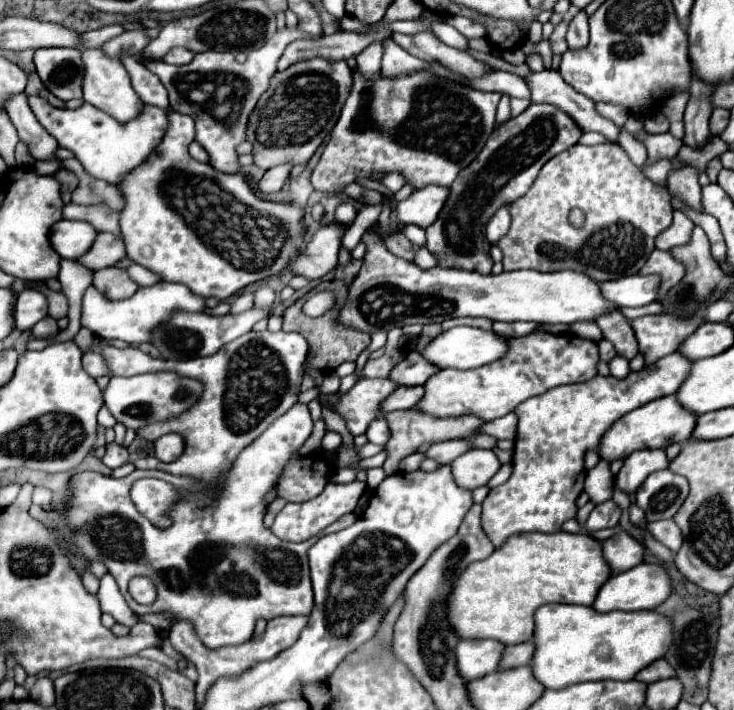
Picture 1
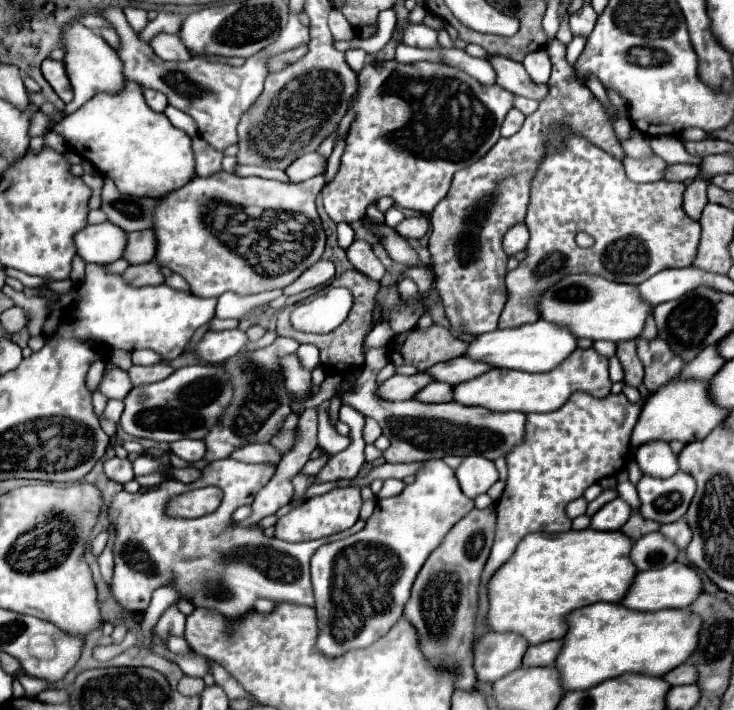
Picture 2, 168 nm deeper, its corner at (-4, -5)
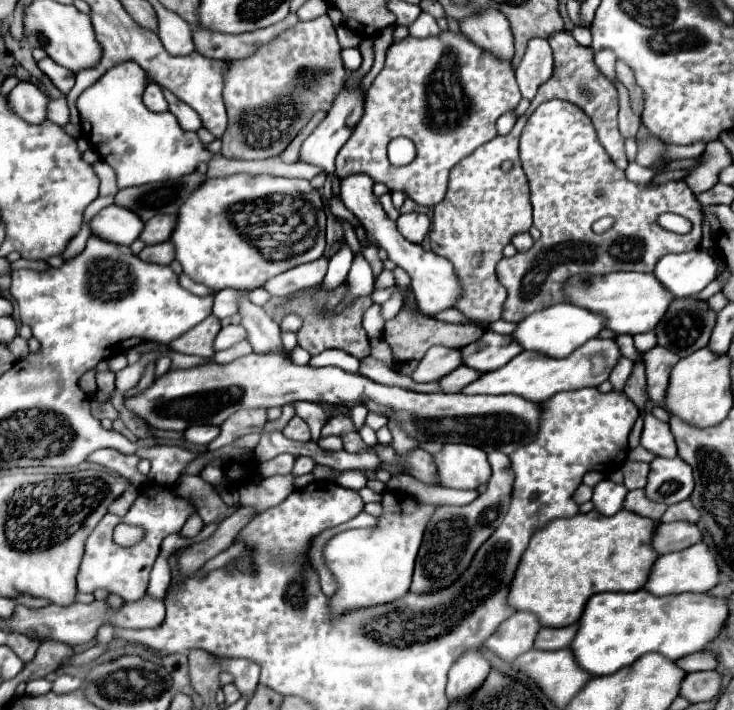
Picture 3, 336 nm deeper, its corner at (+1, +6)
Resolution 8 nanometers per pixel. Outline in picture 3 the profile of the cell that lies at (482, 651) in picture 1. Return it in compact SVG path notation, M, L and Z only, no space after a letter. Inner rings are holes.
M518 611L508 621L504 621L490 639L486 639L484 647L494 651L504 661L514 661L532 649L540 629L542 625L534 613Z

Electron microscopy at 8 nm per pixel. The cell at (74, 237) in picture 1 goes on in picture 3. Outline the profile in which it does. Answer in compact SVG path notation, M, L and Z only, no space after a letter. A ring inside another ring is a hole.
M110 205L92 219L90 227L98 237L106 237L108 241L114 241L118 245L132 245L140 237L144 221L130 209Z

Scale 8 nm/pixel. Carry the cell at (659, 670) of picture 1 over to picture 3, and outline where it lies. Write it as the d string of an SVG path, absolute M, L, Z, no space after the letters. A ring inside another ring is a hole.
M698 651L692 655L686 655L682 659L676 661L680 669L684 669L686 673L694 673L694 671L712 671L718 665L718 655L714 651Z

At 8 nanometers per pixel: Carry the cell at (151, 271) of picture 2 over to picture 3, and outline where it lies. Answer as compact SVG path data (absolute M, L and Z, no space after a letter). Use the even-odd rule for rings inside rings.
M164 241L164 243L156 243L156 245L146 245L138 257L142 257L142 261L148 261L148 263L162 263L162 265L170 265L174 261L174 245L170 241Z

